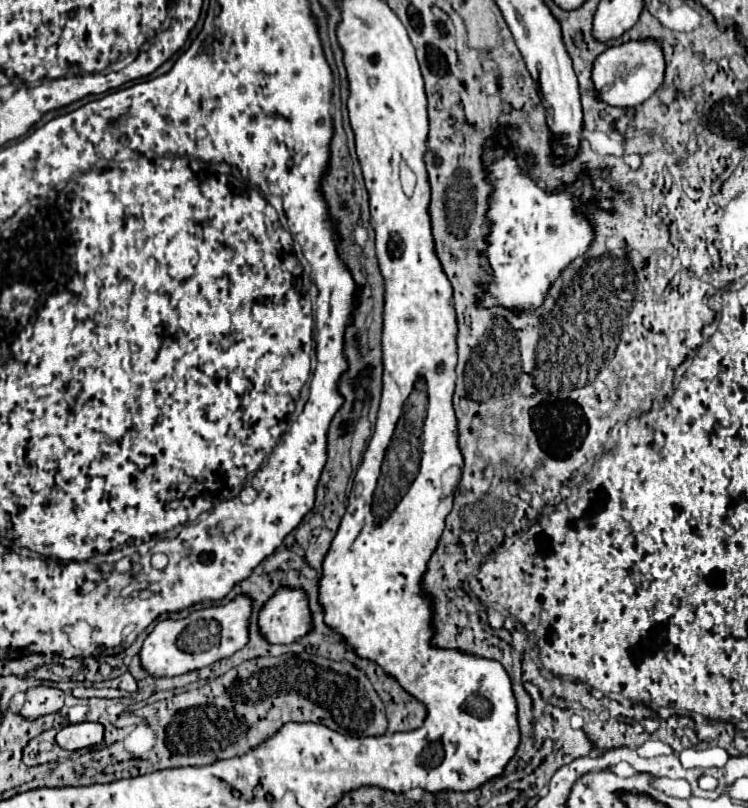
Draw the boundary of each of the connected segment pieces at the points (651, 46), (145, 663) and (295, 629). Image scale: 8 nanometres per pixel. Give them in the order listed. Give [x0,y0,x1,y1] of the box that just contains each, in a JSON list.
[[593,38,665,106],[141,594,253,676],[259,588,311,644]]

